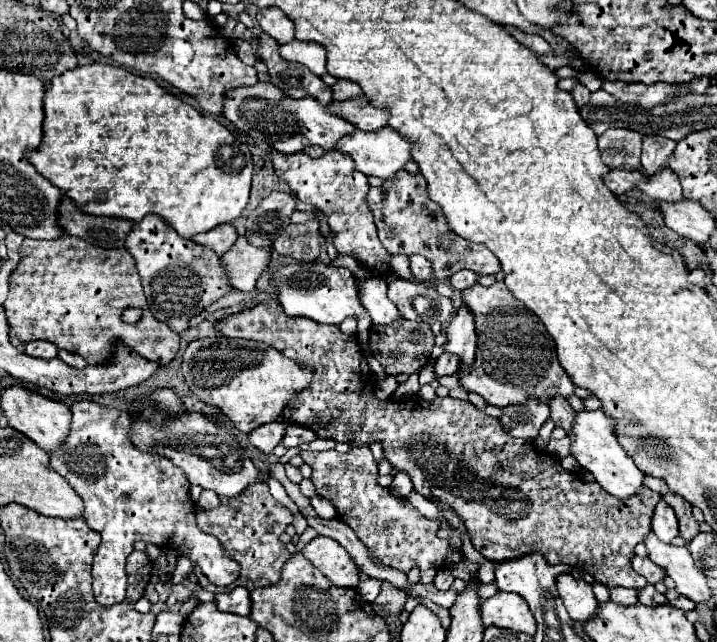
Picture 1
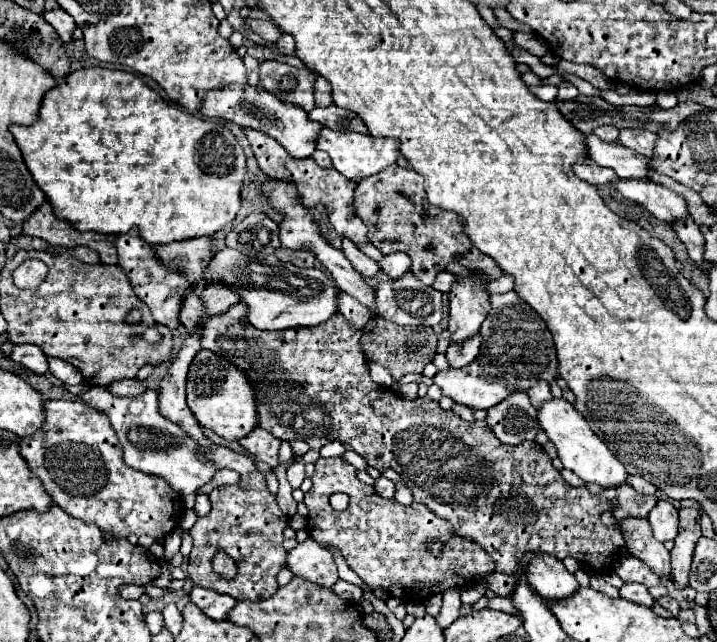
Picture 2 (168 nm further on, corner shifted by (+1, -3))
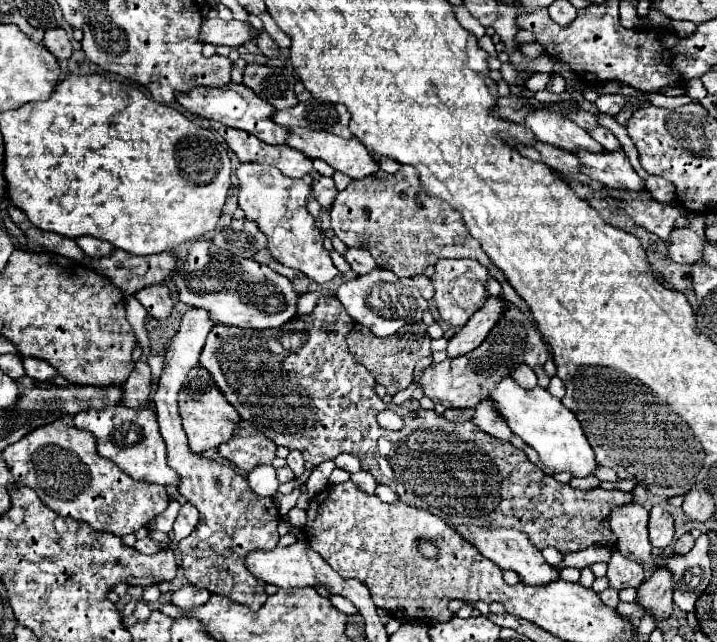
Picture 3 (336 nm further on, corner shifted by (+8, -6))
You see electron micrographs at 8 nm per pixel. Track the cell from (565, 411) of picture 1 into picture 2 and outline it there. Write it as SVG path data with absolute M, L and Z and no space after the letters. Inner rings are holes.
M537 381L529 391L527 395L531 397L531 403L539 409L539 405L543 405L543 401L549 401L553 395L551 395L551 389L549 389L549 383L545 381Z

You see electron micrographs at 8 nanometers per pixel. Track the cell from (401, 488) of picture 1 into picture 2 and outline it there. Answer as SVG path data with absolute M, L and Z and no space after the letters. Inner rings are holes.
M381 477L381 479L375 481L375 493L381 495L381 497L391 497L393 499L395 497L395 483L391 479Z

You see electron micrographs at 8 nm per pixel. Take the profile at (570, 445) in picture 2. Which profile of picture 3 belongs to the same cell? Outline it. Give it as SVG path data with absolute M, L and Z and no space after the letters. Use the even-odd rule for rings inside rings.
M508 376L496 384L488 398L492 400L498 416L506 420L508 428L528 446L532 446L550 470L570 470L574 476L590 476L592 470L598 466L578 418L548 390L540 386L524 390Z

